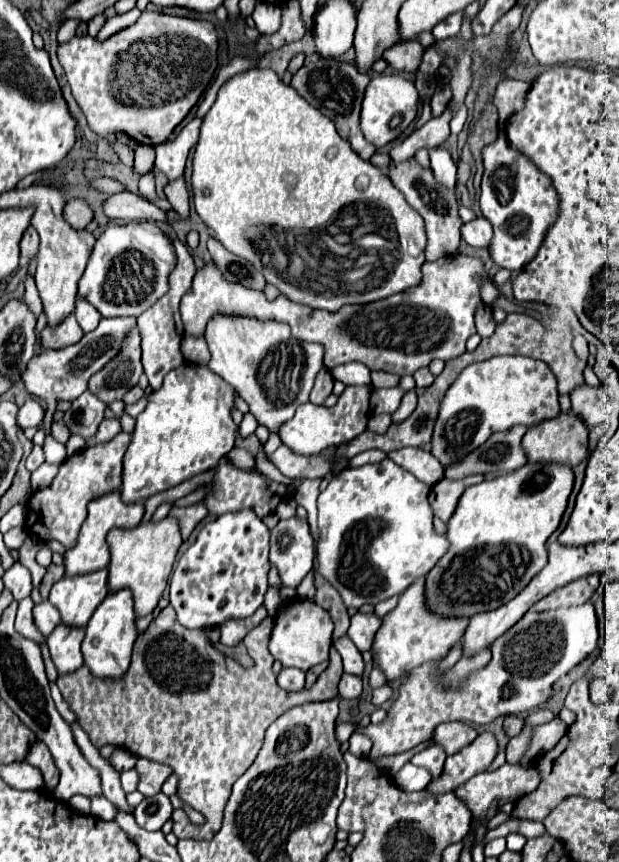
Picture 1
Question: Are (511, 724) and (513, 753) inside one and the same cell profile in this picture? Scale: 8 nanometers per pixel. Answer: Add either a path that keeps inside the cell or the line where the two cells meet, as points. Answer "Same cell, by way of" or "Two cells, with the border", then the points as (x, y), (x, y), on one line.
Two cells, with the border (510, 738), (519, 736), (519, 734), (523, 732), (523, 728), (526, 727)

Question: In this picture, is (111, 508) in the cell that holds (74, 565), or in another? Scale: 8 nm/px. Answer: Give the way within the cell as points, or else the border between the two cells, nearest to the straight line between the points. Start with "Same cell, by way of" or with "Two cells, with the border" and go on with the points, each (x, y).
Same cell, by way of (95, 529)

